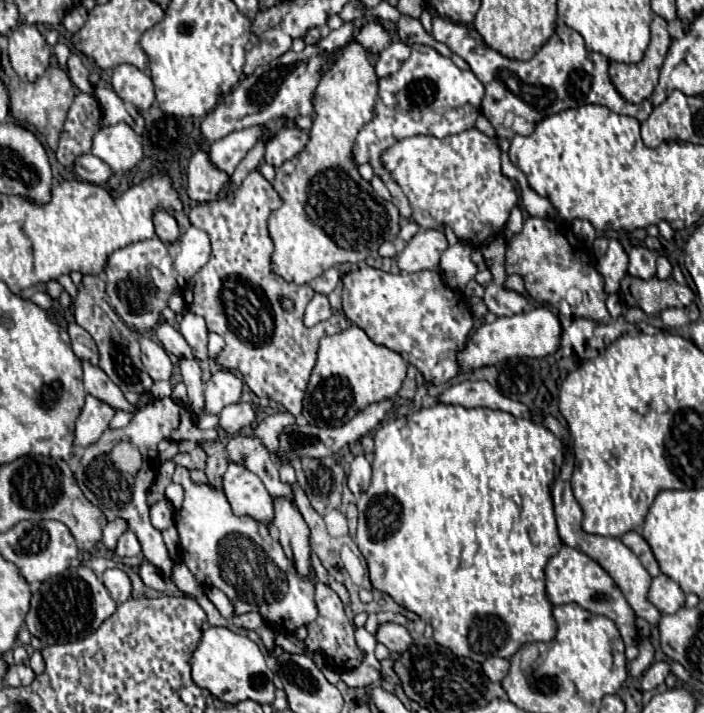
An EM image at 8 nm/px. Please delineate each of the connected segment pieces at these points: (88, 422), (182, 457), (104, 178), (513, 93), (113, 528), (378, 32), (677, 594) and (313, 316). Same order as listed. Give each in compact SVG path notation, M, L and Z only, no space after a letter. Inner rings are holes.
M87 395L85 407L81 415L77 417L75 427L75 447L89 447L99 441L103 431L109 427L109 421L113 419L115 409L107 407L103 401Z
M195 447L191 453L177 453L171 461L173 461L175 465L187 467L187 469L205 469L207 453L205 453L205 449Z
M87 153L87 155L81 155L77 161L75 161L75 175L87 183L93 183L93 185L107 185L111 175L115 173L107 163L103 163L99 157Z
M433 15L431 25L431 37L445 43L453 53L465 59L477 79L485 85L481 111L493 125L499 139L511 139L513 135L531 135L535 131L535 125L545 117L589 103L605 105L619 115L631 115L639 121L645 121L653 111L653 105L649 101L645 101L645 105L627 103L609 81L609 59L601 53L589 51L583 37L563 23L557 25L549 41L529 61L515 61L499 55L483 41L483 37L475 29L469 29L463 23Z
M115 519L111 523L107 523L107 527L103 529L103 537L101 537L101 543L107 551L115 551L117 547L117 539L119 535L127 529L127 523L123 523L123 519Z
M367 23L359 35L355 37L367 51L383 51L389 45L389 33L377 25L377 23Z
M657 575L651 581L647 599L649 599L649 603L653 603L659 609L659 613L671 615L679 607L683 607L685 593L681 591L681 587L677 583L673 583L671 579L667 579L665 575Z
M315 293L315 297L311 299L311 303L307 305L305 309L305 317L303 317L303 323L305 327L313 327L325 319L331 317L331 305L329 305L329 299L321 293Z

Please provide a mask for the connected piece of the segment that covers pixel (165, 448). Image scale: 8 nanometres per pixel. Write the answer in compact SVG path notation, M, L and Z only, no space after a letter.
M163 439L163 441L159 443L159 457L161 457L161 461L171 459L171 455L175 455L175 453L177 453L177 443L175 443L175 441Z

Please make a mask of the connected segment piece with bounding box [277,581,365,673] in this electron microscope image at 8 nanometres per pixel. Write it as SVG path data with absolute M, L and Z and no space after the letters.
M317 581L317 585L315 585L315 603L317 603L317 609L319 609L319 617L307 625L307 639L299 641L297 637L279 635L277 645L283 651L291 651L291 653L317 653L317 655L323 657L325 665L331 667L337 673L347 673L347 671L357 669L363 663L365 655L355 643L353 625L345 615L345 609L343 609L343 603L341 603L339 595L333 589L329 589L329 585Z

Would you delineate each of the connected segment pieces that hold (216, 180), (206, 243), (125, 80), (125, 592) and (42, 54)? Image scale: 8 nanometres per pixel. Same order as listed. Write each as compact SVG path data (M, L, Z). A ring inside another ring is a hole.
M203 149L193 153L187 169L187 195L191 201L195 203L215 201L227 181L229 177L223 175L223 171L207 163L207 153Z
M189 227L179 237L179 253L175 257L175 269L179 273L177 283L183 287L199 267L203 267L209 261L211 255L211 239L209 235L199 227Z
M133 65L115 67L111 75L111 85L125 103L131 103L139 111L147 111L155 101L151 77Z
M107 569L103 573L103 585L107 587L107 591L115 599L115 603L123 603L131 597L131 581L129 581L127 573L121 569Z
M21 23L9 35L9 59L23 81L35 81L49 65L51 49L35 25Z

